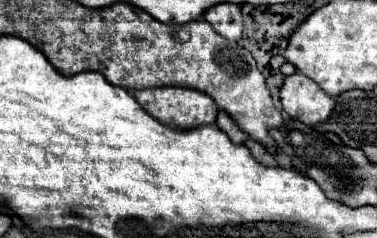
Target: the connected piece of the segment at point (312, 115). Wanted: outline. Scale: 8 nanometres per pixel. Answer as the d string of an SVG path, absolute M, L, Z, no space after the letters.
M304 74L286 76L280 88L280 102L292 118L308 126L326 122L334 110L334 98Z

